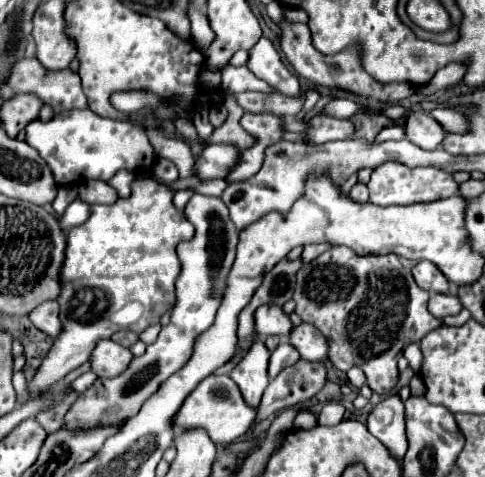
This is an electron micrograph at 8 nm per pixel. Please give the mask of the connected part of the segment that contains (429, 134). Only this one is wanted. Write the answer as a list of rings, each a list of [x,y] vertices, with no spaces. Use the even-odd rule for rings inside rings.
[[[410,111],[406,115],[406,137],[418,145],[420,149],[426,149],[426,151],[434,151],[442,145],[444,137],[446,137],[446,131],[444,127],[434,119],[430,117],[428,113],[422,113],[422,111]]]

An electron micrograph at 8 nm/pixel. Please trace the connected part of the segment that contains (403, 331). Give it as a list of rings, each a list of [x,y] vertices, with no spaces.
[[[332,247],[330,251],[316,257],[318,261],[306,263],[298,271],[298,283],[294,291],[296,301],[296,313],[302,317],[302,321],[312,323],[316,329],[322,331],[322,335],[328,339],[328,359],[334,367],[340,371],[348,371],[350,367],[364,369],[368,387],[374,393],[386,395],[390,393],[398,383],[398,359],[402,357],[406,345],[420,341],[426,337],[432,329],[442,327],[442,321],[432,317],[426,309],[428,305],[428,291],[420,289],[410,273],[402,265],[402,261],[396,255],[376,255],[376,257],[362,257],[356,255],[348,247]]]

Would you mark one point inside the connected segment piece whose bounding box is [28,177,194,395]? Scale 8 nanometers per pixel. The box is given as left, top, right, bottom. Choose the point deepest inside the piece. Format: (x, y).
(125, 252)

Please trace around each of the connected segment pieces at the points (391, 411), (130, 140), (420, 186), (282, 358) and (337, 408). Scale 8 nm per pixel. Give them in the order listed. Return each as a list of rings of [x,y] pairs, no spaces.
[[[388,395],[368,415],[368,431],[392,451],[396,457],[404,457],[408,441],[404,433],[404,403],[398,395]]]
[[[72,109],[56,113],[48,123],[36,119],[26,125],[26,143],[50,165],[58,185],[76,185],[86,179],[108,181],[120,169],[146,173],[154,165],[154,149],[144,127],[128,121],[104,119],[90,109]]]
[[[386,161],[372,171],[368,189],[372,205],[410,205],[420,201],[438,201],[458,193],[458,183],[452,173],[438,167],[406,167],[396,161]]]
[[[282,339],[280,345],[276,347],[276,351],[272,353],[272,361],[270,361],[270,367],[268,367],[268,375],[270,377],[276,377],[280,373],[280,369],[284,369],[288,365],[294,365],[296,361],[300,361],[298,351],[290,345],[288,339]]]
[[[331,400],[322,407],[320,415],[318,415],[318,424],[326,426],[334,426],[340,423],[344,417],[344,407],[336,401]]]

